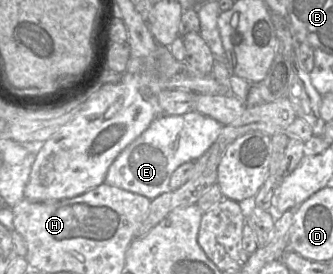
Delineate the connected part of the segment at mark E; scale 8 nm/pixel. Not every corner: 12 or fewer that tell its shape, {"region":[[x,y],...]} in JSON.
{"region":[[193,110],[160,115],[104,183],[153,200],[223,125]]}

